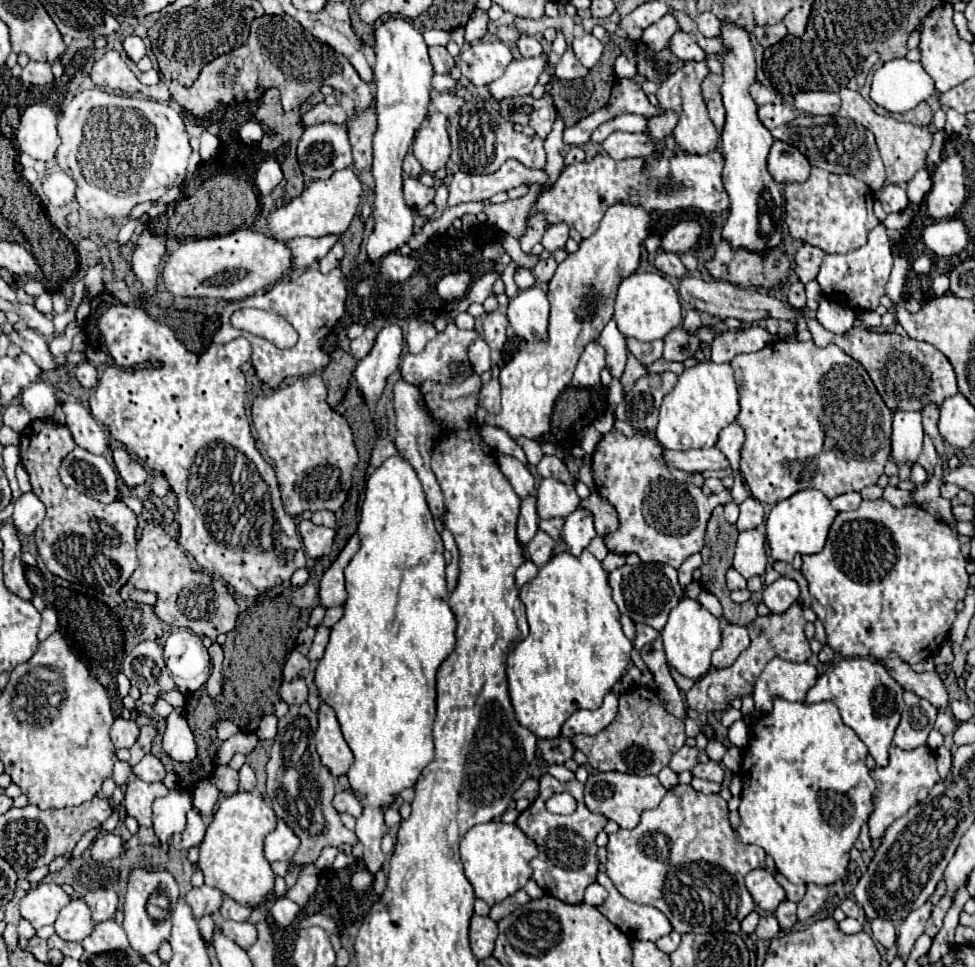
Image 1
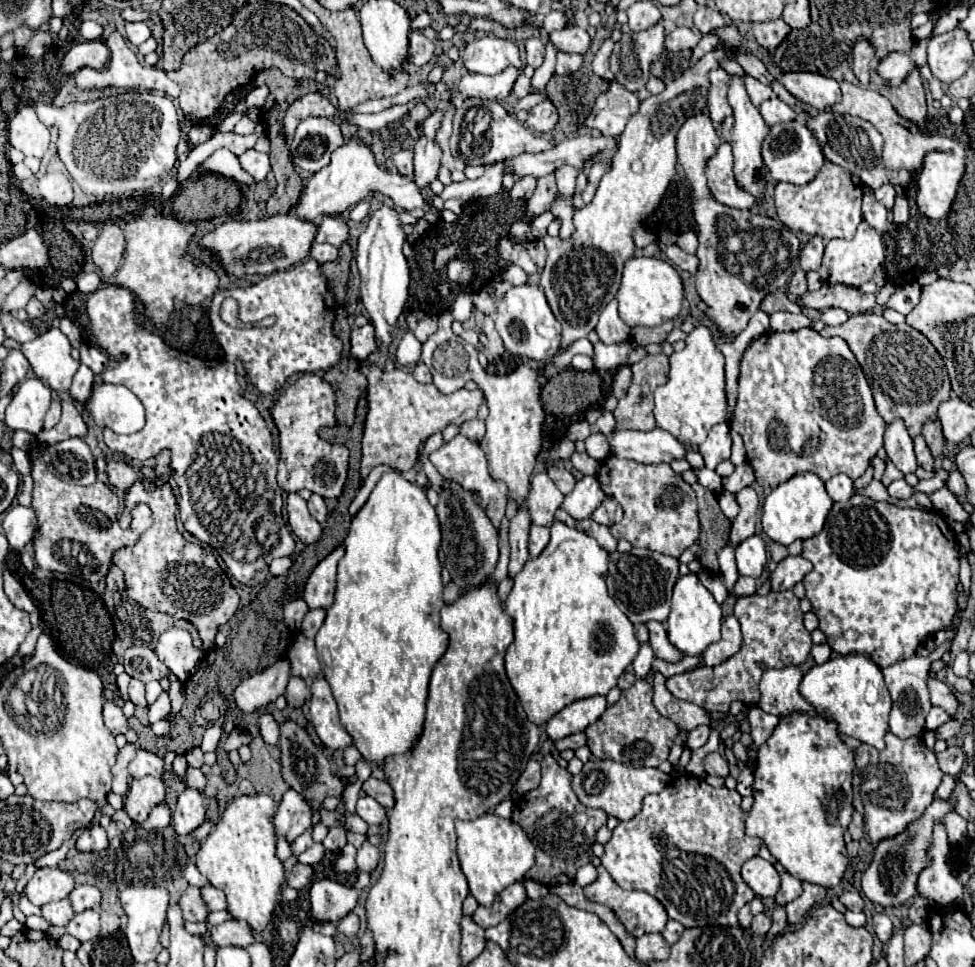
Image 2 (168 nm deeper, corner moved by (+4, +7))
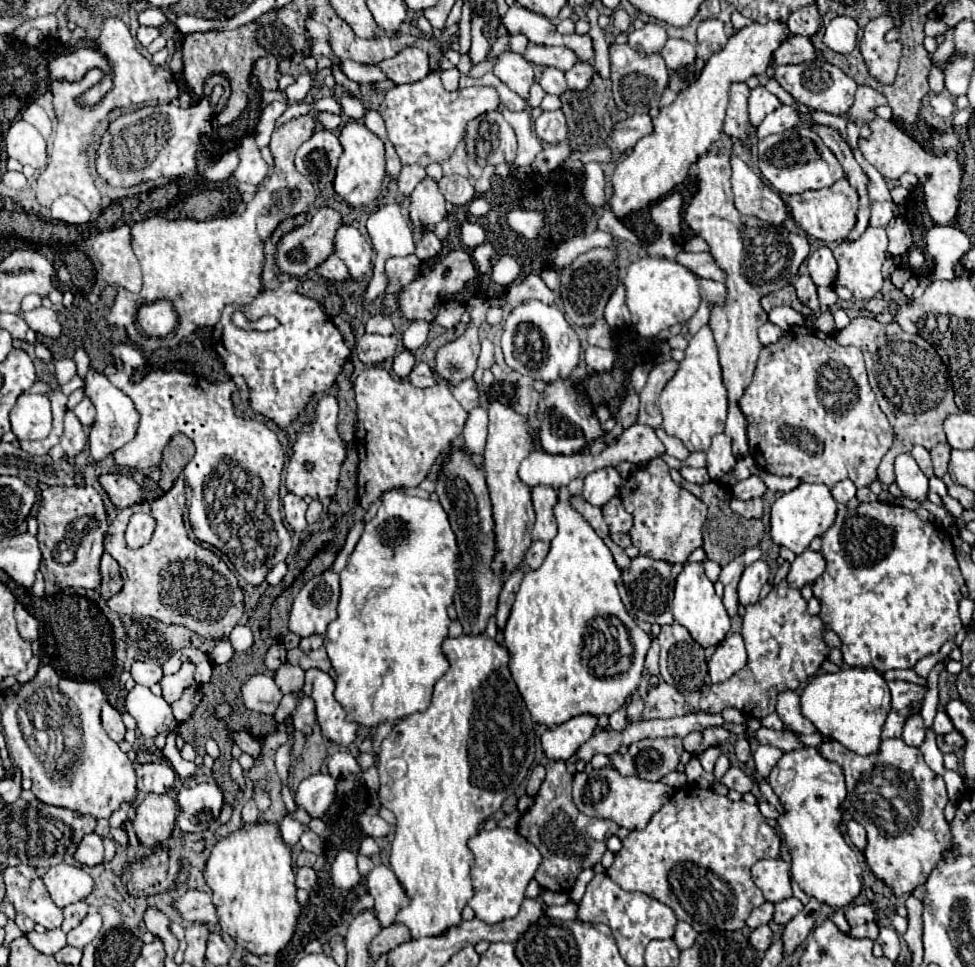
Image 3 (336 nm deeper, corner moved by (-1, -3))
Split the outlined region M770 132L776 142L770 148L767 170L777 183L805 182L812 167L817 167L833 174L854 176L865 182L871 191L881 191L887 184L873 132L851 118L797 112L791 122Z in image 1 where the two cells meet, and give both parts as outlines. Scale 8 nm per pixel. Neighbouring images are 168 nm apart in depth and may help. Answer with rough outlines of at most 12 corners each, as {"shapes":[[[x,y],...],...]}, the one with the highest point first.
{"shapes":[[[797,112],[771,131],[812,167],[887,184],[873,132],[841,115]],[[773,142],[767,170],[775,182],[805,182],[808,158]]]}

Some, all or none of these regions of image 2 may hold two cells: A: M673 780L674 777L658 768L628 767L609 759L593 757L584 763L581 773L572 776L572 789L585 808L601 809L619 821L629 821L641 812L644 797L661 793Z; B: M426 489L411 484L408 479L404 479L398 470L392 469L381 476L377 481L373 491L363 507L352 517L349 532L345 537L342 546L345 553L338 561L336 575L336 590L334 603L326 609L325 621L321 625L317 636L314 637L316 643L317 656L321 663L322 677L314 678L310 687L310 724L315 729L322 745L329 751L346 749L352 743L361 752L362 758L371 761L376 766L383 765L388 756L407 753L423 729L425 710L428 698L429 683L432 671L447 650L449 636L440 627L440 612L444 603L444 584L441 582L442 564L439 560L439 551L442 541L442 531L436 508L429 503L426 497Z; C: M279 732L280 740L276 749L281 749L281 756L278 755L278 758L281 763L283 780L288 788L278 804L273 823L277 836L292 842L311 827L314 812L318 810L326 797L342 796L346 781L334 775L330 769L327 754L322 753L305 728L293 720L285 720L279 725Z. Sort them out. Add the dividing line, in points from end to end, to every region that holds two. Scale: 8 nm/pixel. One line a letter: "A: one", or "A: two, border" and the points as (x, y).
A: one
B: two, border (323, 675), (336, 702), (340, 723), (353, 742)
C: two, border (288, 788), (291, 787), (306, 797), (315, 810)

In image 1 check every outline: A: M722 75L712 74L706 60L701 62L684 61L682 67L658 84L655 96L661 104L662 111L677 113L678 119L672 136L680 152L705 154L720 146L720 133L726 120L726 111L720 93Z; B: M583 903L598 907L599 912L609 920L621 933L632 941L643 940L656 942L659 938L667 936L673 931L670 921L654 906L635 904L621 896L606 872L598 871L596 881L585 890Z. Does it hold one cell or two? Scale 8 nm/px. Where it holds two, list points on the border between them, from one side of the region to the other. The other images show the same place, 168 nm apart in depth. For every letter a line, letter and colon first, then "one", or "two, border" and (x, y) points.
A: two, border (710, 73), (702, 80), (700, 85), (701, 95), (709, 119), (720, 132)
B: two, border (595, 881), (607, 893), (604, 900), (597, 906)

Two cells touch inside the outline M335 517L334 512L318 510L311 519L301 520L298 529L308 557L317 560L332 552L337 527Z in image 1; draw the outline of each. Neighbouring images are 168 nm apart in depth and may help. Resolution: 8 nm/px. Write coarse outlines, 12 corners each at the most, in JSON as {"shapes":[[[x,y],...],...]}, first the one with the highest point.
{"shapes":[[[318,510],[311,522],[318,526],[336,529],[335,513]],[[301,520],[298,529],[308,557],[332,552],[336,529]]]}

